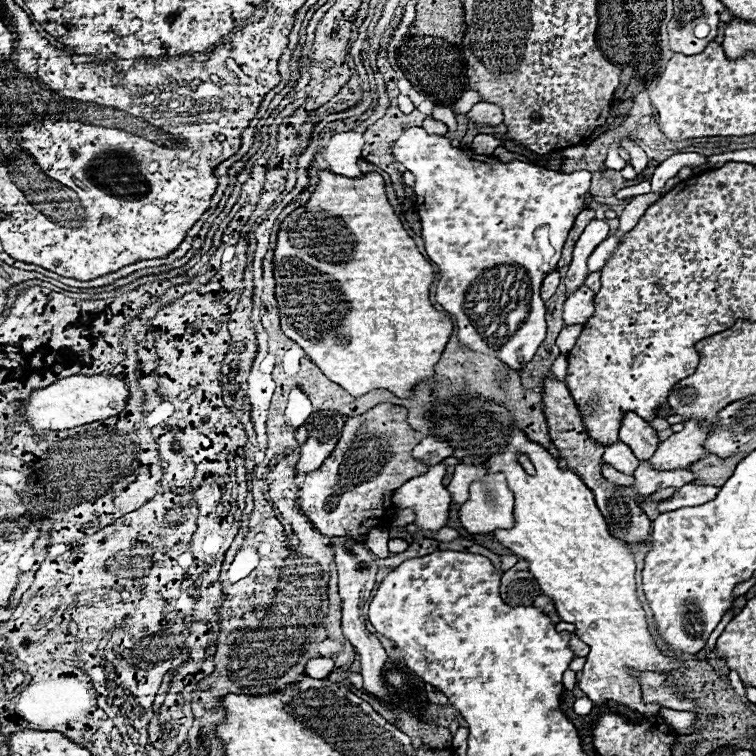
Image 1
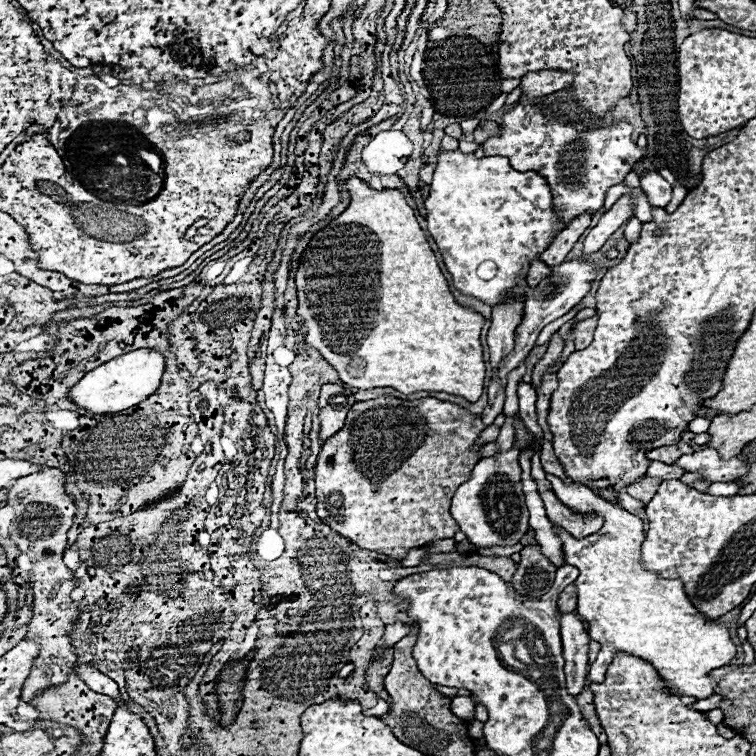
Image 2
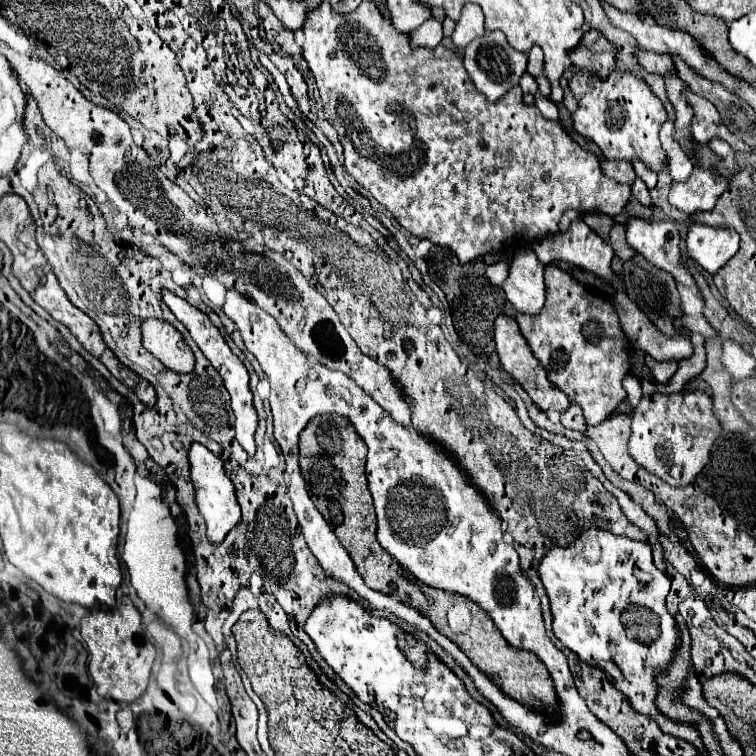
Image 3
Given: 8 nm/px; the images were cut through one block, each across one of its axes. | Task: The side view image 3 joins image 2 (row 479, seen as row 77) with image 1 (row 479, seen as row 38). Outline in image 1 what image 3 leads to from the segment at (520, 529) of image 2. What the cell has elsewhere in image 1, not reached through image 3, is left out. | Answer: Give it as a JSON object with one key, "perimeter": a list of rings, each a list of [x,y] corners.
{"perimeter":[[[502,472],[486,474],[470,484],[470,498],[460,506],[458,522],[468,534],[492,534],[514,526],[514,492],[508,488]]]}

